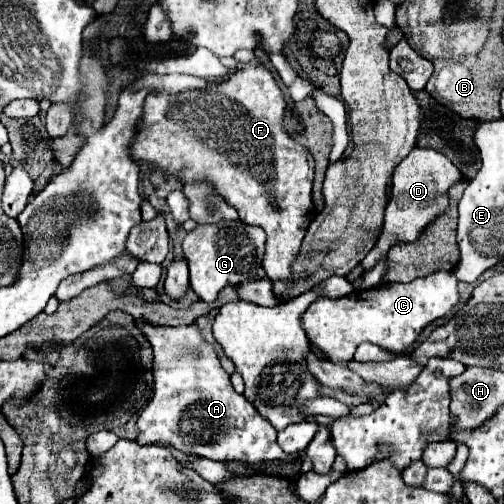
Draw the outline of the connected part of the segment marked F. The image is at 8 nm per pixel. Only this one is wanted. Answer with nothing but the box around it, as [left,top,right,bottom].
[132,64,314,282]

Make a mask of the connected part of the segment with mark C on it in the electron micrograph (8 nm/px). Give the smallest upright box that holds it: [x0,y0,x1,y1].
[302,272,458,366]

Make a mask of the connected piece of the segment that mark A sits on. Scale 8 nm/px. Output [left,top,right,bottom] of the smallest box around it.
[136,320,286,462]

